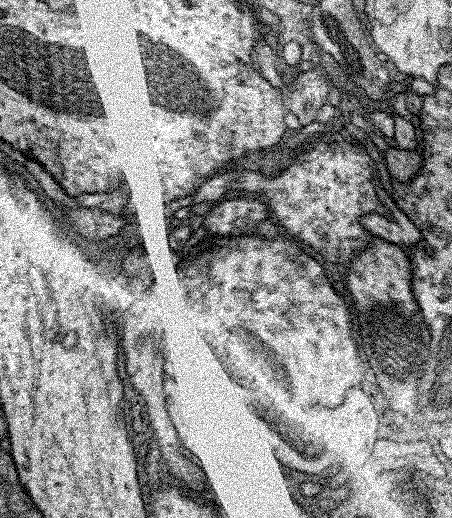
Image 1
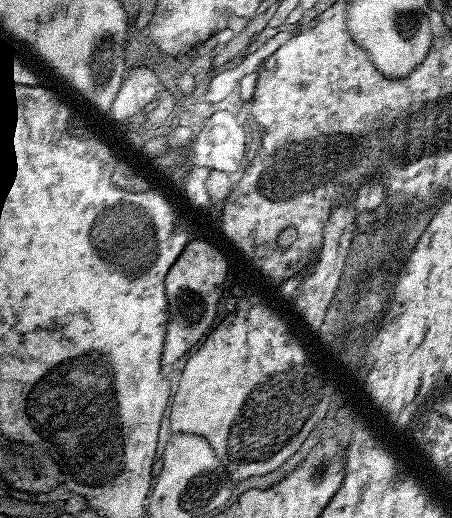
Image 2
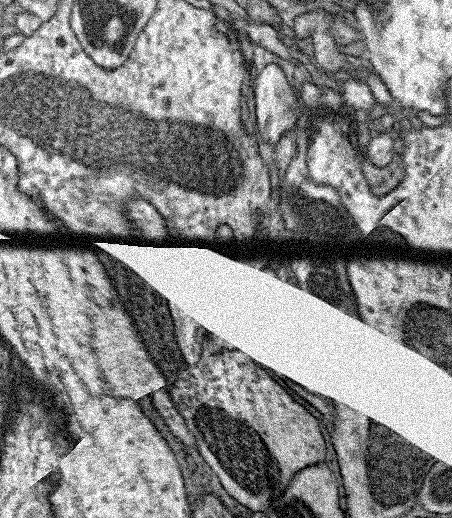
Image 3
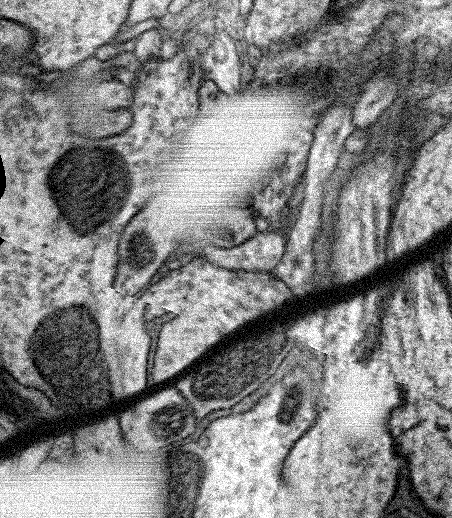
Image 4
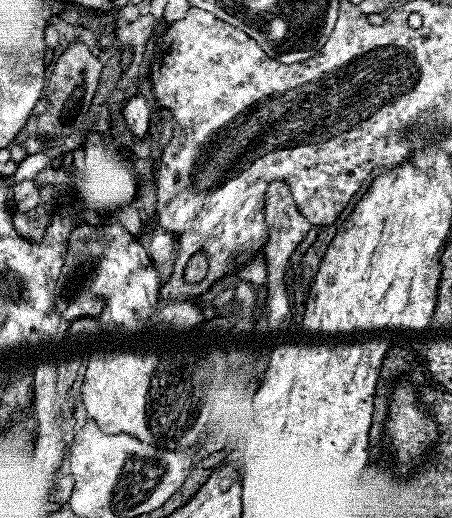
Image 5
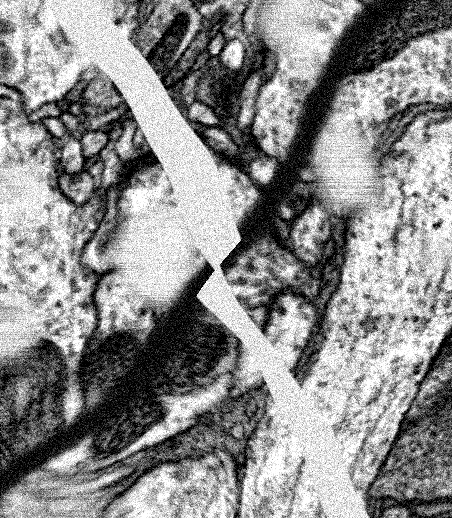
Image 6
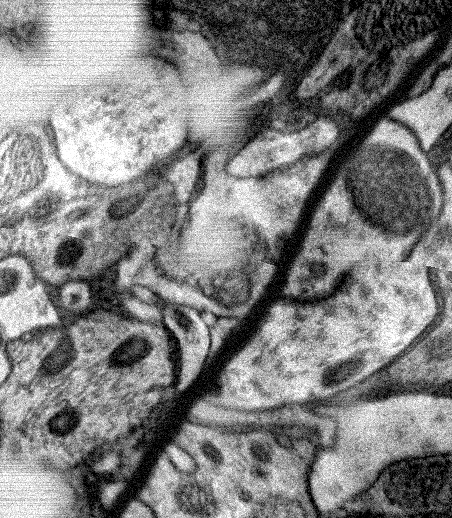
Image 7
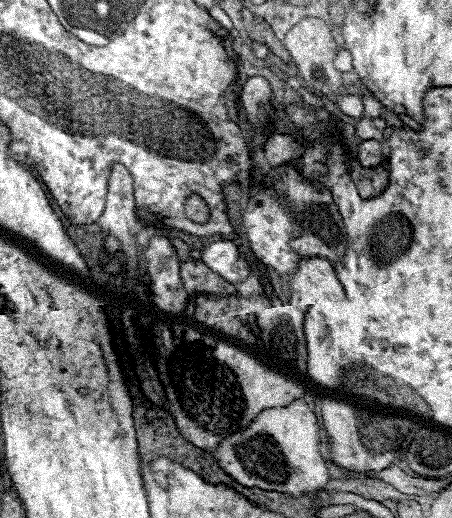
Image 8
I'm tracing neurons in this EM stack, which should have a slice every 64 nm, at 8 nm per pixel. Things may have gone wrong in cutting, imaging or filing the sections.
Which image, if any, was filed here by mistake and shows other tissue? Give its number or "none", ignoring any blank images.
7

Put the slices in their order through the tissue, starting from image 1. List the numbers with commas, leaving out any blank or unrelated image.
1, 6, 5, 8, 3, 2, 4

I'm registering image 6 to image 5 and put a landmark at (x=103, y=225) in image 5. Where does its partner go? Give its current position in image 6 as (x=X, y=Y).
(x=147, y=174)

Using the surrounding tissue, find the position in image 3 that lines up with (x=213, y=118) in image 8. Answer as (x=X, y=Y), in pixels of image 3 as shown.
(x=230, y=129)

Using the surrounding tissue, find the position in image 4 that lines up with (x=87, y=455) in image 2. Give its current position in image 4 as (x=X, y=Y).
(x=85, y=403)

